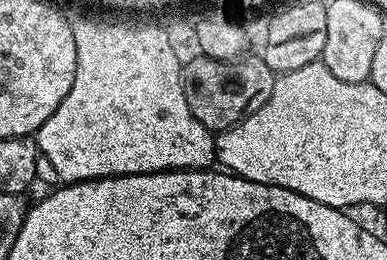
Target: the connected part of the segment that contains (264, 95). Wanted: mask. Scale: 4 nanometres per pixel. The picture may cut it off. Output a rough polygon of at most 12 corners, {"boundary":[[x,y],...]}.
{"boundary":[[263,60],[185,63],[192,116],[232,128],[272,96]]}

